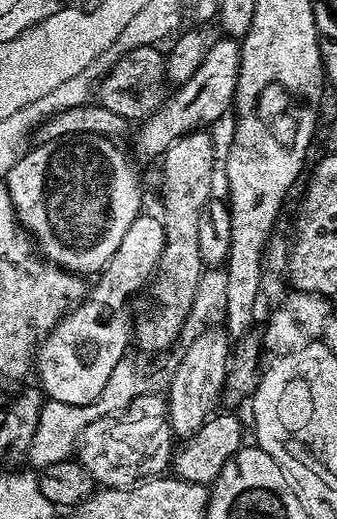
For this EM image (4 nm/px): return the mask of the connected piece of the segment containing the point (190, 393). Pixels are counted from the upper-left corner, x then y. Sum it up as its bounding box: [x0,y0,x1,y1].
[167,324,231,440]

